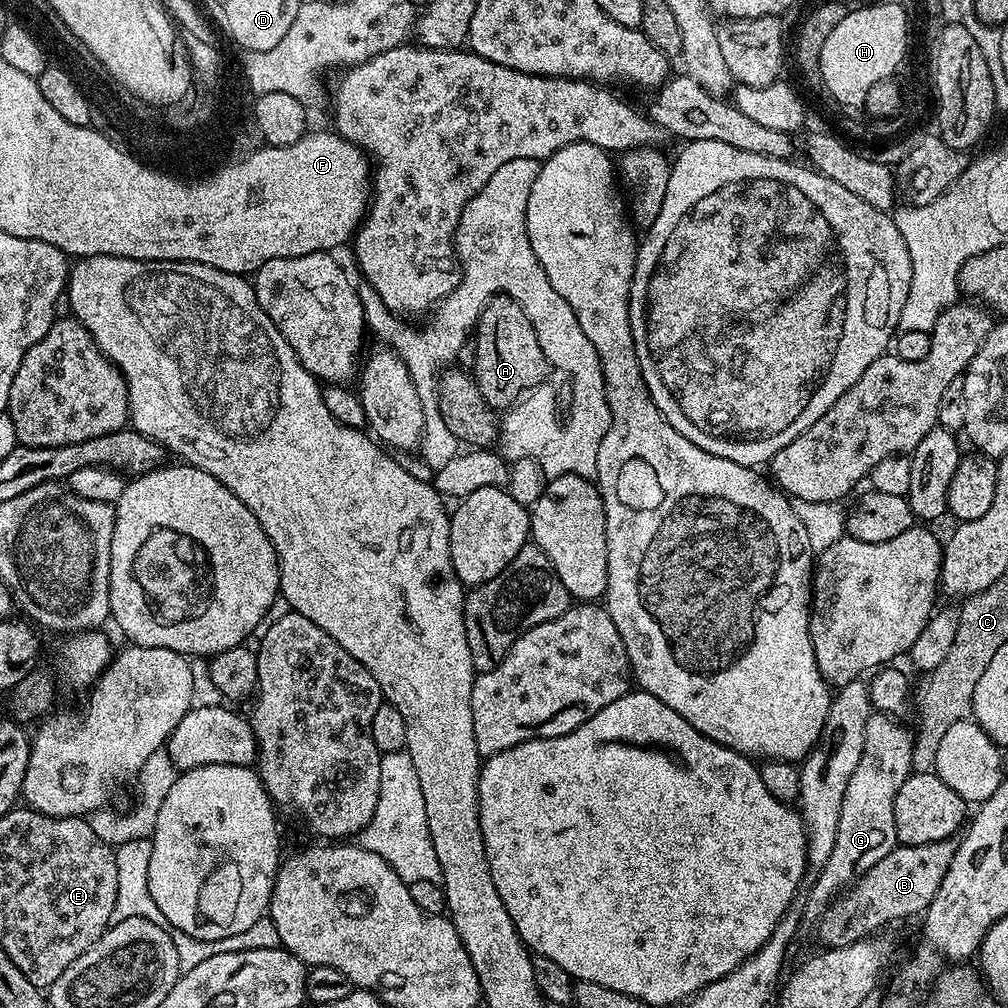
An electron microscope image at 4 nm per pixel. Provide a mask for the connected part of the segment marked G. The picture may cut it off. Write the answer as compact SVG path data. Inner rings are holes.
M873 711L866 722L866 742L862 746L862 758L846 782L846 794L842 798L842 814L838 814L838 838L826 866L815 877L812 889L806 895L804 920L819 921L830 901L839 896L874 862L882 862L886 854L897 847L894 830L894 798L902 790L902 782L912 775L912 746L914 736L900 725L891 714Z

